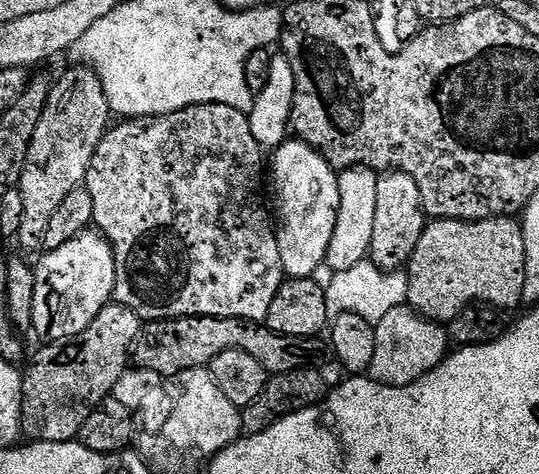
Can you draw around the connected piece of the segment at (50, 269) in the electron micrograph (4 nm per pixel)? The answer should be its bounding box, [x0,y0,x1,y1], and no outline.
[28,229,116,345]

